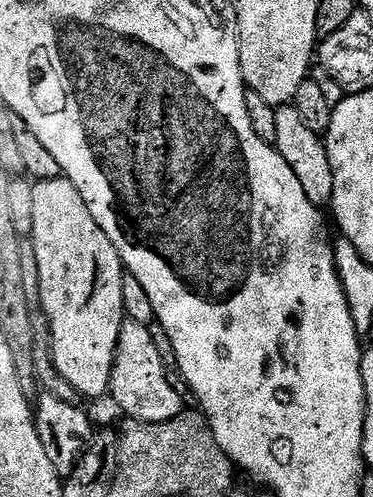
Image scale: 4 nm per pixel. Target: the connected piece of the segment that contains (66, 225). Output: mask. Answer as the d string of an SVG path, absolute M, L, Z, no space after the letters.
M66 176L47 178L31 186L33 224L29 237L37 256L39 288L37 301L43 306L50 326L50 361L53 369L72 386L76 395L99 398L111 389L111 369L115 363L115 349L123 327L123 275L125 267L117 248L93 220L85 200Z

